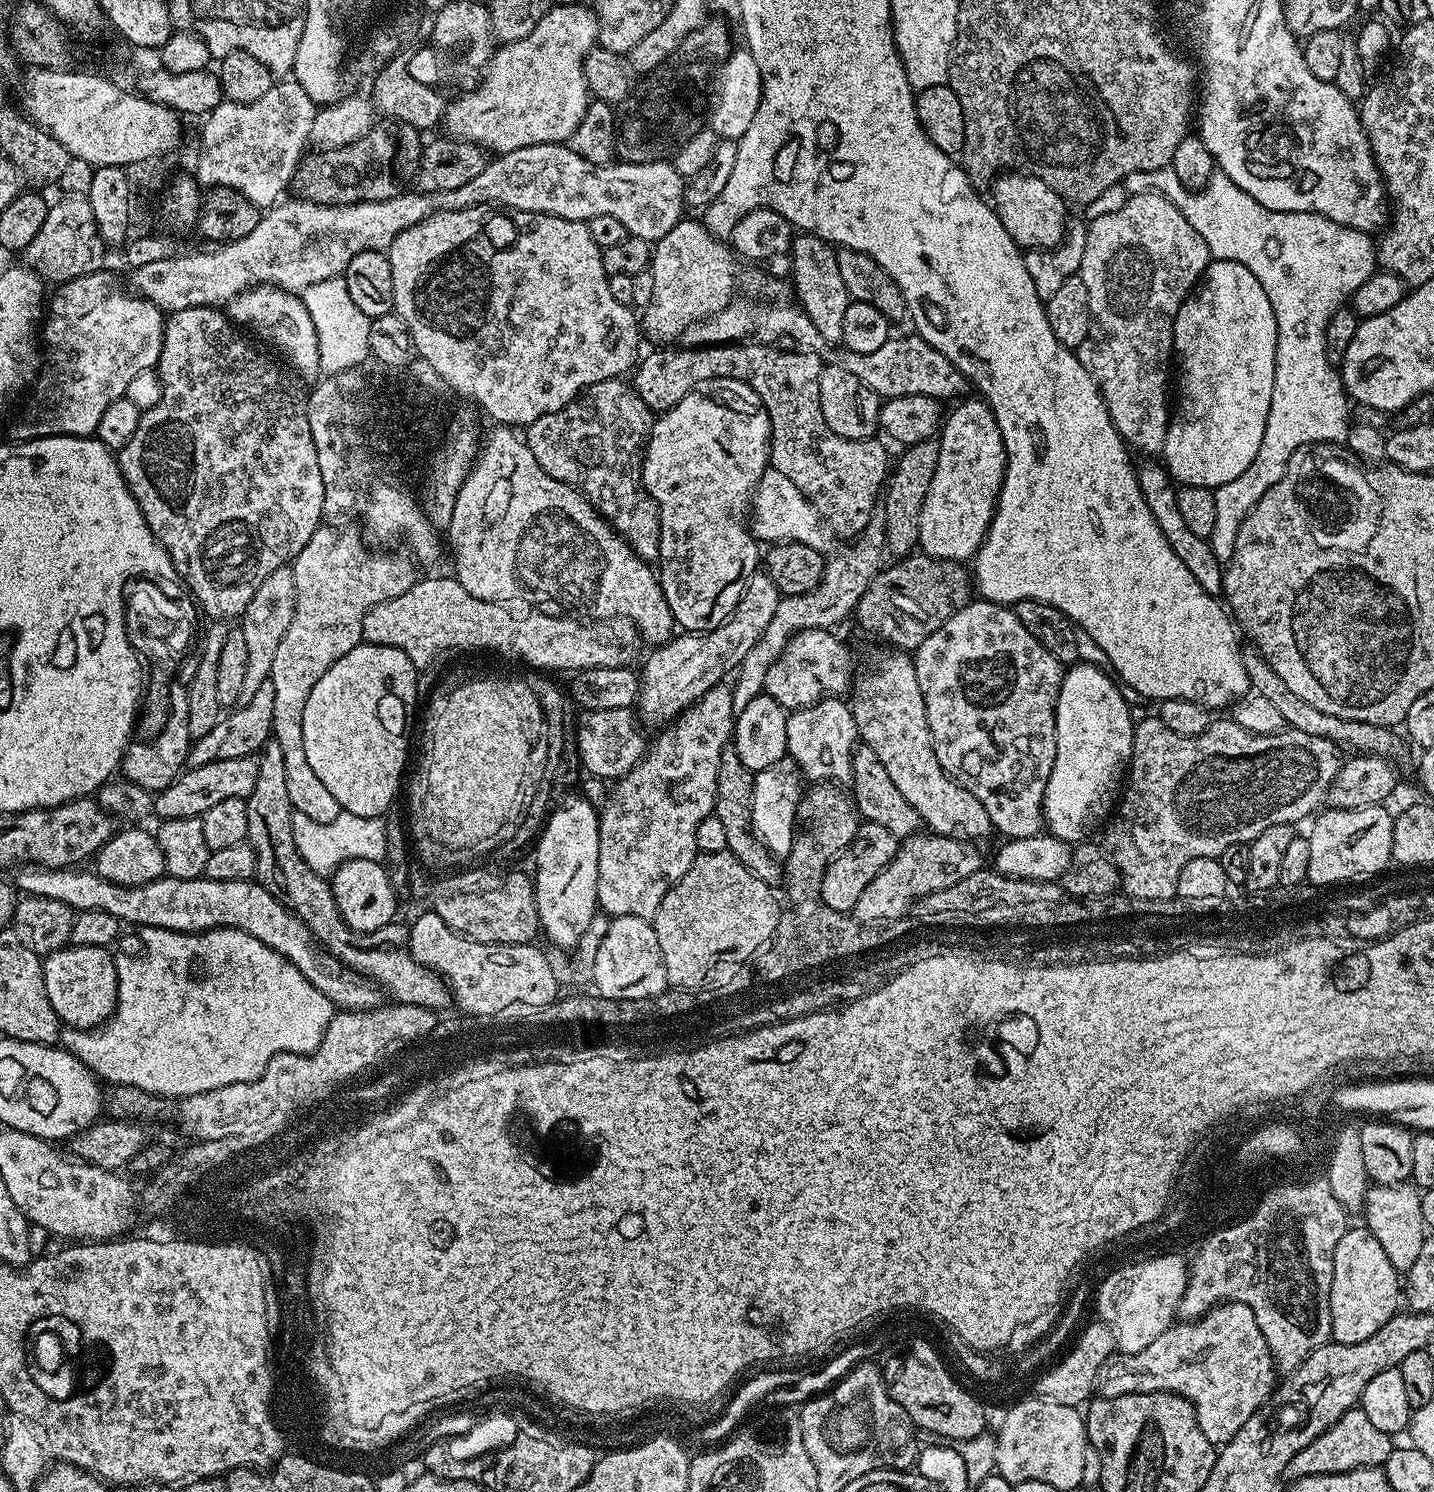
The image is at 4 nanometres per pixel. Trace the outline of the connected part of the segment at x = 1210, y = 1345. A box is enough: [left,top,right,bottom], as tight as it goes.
[1098,1302,1278,1446]

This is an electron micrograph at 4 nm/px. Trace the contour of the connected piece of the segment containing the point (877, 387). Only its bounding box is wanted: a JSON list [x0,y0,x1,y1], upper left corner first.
[838,334,970,402]

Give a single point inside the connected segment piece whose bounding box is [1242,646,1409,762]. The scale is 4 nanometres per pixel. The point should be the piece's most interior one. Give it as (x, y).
(1363, 738)

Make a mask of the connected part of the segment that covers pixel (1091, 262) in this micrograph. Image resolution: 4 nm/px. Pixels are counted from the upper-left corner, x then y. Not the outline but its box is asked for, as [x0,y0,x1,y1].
[1075,191,1210,454]

